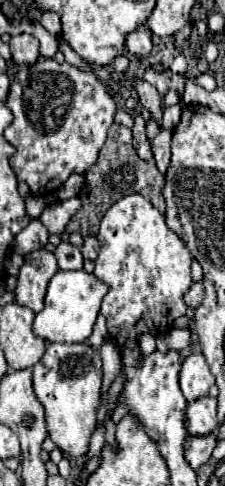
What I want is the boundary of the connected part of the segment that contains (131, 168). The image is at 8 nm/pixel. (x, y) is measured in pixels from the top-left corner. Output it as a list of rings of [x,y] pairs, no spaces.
[[[114,123],[108,131],[108,139],[104,143],[104,147],[100,149],[98,161],[96,165],[88,167],[84,173],[84,187],[78,193],[82,207],[72,215],[70,223],[66,225],[68,233],[82,233],[82,235],[96,235],[98,233],[98,225],[100,225],[100,217],[104,217],[104,213],[108,211],[108,207],[112,203],[116,203],[120,197],[132,195],[132,193],[140,193],[144,195],[148,201],[152,201],[152,205],[164,215],[166,213],[166,203],[162,193],[164,187],[164,175],[158,171],[158,167],[154,163],[148,163],[144,159],[140,159],[136,155],[136,149],[132,147],[132,131],[124,125]]]

